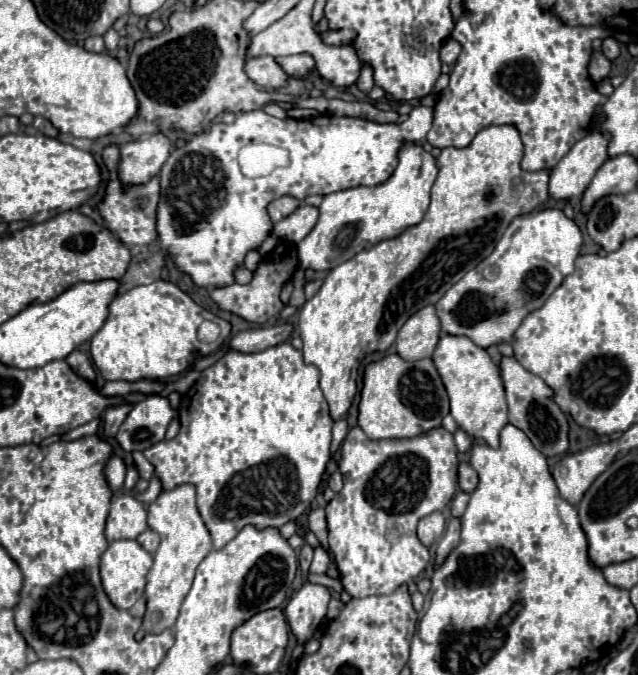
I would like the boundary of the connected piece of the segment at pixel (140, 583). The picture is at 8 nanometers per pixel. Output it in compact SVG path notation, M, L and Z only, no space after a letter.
M112 541L100 559L100 577L104 591L114 607L130 609L142 595L146 585L146 573L152 567L152 555L142 549L138 541Z

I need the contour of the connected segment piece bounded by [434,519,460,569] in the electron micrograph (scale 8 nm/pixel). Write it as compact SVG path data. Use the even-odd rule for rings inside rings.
M452 519L446 527L446 533L442 535L442 539L436 547L436 565L434 565L434 569L438 569L446 561L446 557L458 545L458 541L460 541L460 519Z

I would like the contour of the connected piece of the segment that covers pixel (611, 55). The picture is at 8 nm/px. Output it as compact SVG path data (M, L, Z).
M608 37L608 39L602 41L602 51L606 53L606 57L608 57L610 61L614 61L614 59L620 55L620 43L618 43L616 39Z

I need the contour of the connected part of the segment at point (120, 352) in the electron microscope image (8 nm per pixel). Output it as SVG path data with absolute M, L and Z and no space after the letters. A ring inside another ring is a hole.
M158 279L150 285L140 285L130 289L124 295L118 295L112 299L112 303L108 305L108 317L104 321L104 325L100 327L100 331L90 339L90 355L94 365L98 367L100 375L106 381L140 381L140 379L168 379L172 375L180 375L182 371L186 371L198 357L206 357L210 353L214 353L216 349L220 349L224 345L224 341L228 339L232 325L216 315L210 315L206 311L206 319L214 321L220 325L220 333L222 339L216 339L214 343L200 343L196 337L196 329L198 325L204 321L204 309L200 305L196 305L184 291L180 291L174 283Z

